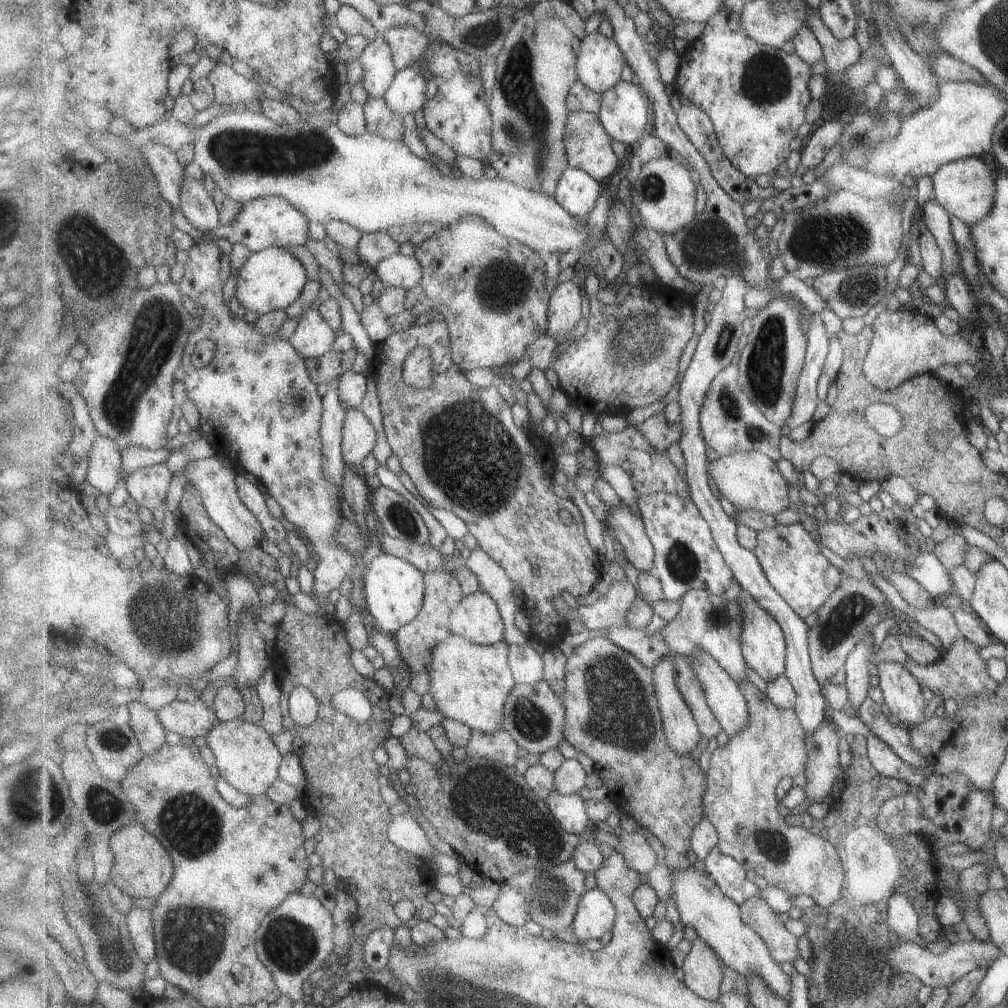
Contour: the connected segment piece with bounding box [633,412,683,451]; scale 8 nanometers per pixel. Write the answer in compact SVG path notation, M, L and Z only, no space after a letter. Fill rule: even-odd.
M663 412L655 413L655 415L633 427L637 427L637 430L640 430L646 436L650 444L660 451L666 451L669 446L679 442L683 436L681 421L670 423L664 417Z

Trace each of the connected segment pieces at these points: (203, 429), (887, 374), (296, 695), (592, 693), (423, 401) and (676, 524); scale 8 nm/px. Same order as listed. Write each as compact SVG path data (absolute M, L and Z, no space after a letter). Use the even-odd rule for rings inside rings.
M214 241L197 243L188 251L181 278L180 291L193 300L197 307L204 307L201 325L190 335L184 348L181 376L184 380L187 397L200 413L199 430L212 444L217 454L231 458L235 464L251 472L258 483L282 507L284 518L295 527L304 530L310 540L313 552L318 554L319 563L314 570L313 592L321 597L329 596L335 588L350 578L356 565L357 555L345 550L334 539L335 530L345 518L341 515L343 489L331 482L324 473L324 449L321 434L321 421L324 416L323 397L317 392L306 365L306 359L295 350L290 340L275 335L261 334L253 324L242 318L233 318L228 303L224 299L224 288L231 270L231 256L225 254ZM204 338L215 342L216 353L211 362L202 369L191 364L191 354L199 340Z
M919 308L879 313L872 324L874 337L864 360L864 375L868 381L880 389L890 391L914 376L935 374L941 365L949 363L957 366L966 362L972 366L981 358L982 346L979 343L962 333L951 336L941 334L934 319Z
M298 686L289 694L288 708L292 720L300 727L313 724L320 713L320 702L306 686Z
M594 637L568 652L565 690L562 700L566 708L564 738L576 751L581 751L597 764L596 772L603 774L609 784L609 774L616 776L618 788L631 784L629 802L621 806L627 816L650 831L665 848L665 864L673 871L692 867L696 852L692 847L692 832L704 820L704 796L708 792L708 778L699 768L699 762L689 753L679 754L668 742L658 694L654 683L653 666L645 666L631 654L609 639Z
M439 311L429 312L431 319L426 324L414 324L411 328L403 330L403 332L393 333L391 338L386 338L385 342L381 344L381 348L377 348L377 354L375 358L371 358L370 374L376 380L377 395L380 399L382 422L384 427L384 434L386 440L390 445L392 454L399 458L401 468L412 481L412 484L416 488L416 493L422 500L437 509L445 509L455 513L459 518L462 518L470 528L470 534L478 542L479 548L483 549L489 556L492 556L499 564L503 565L503 568L507 570L509 576L515 583L521 586L521 590L525 594L526 610L528 615L532 618L533 632L535 640L542 646L551 644L559 644L559 642L569 633L567 629L568 620L562 616L562 613L556 608L554 598L561 596L561 594L571 594L574 598L577 596L583 596L585 598L593 586L599 582L601 578L601 564L599 564L599 555L596 550L591 546L587 534L585 534L585 522L583 522L583 516L581 516L581 510L577 508L575 503L569 499L564 499L555 492L552 488L552 476L555 474L556 465L552 461L551 454L553 448L548 442L548 438L540 438L536 436L536 433L531 427L521 426L519 423L513 421L513 412L511 412L511 406L507 403L507 400L501 396L501 392L495 388L493 384L489 387L475 387L465 377L465 372L460 370L460 366L453 360L452 357L452 342L450 341L450 328L448 327L447 319ZM417 346L424 346L429 348L431 352L431 358L433 360L433 376L434 384L429 389L418 389L408 385L401 374L403 370L403 362L409 356L409 353L413 348ZM566 509L570 517L572 518L568 524L565 524L559 516L561 510Z
M651 493L639 495L637 506L644 520L647 534L653 543L656 559L652 566L657 578L661 581L664 590L664 599L671 601L681 600L682 596L693 589L710 590L713 594L723 595L735 580L733 571L723 558L721 551L712 535L709 522L703 518L699 507L692 498L674 495L671 493Z

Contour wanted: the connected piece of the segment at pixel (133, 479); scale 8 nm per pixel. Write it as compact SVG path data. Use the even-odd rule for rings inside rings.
M161 463L138 468L126 478L125 483L129 496L138 506L155 510L164 506L168 499L174 476L166 463Z

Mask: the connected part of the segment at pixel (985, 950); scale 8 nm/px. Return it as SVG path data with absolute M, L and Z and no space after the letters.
M977 939L968 941L957 941L950 944L943 953L936 954L926 948L921 948L917 943L895 944L888 952L888 961L896 973L908 972L918 976L921 982L932 988L951 986L961 976L977 967L987 970L988 966L999 956L1000 950L991 942L978 941Z

